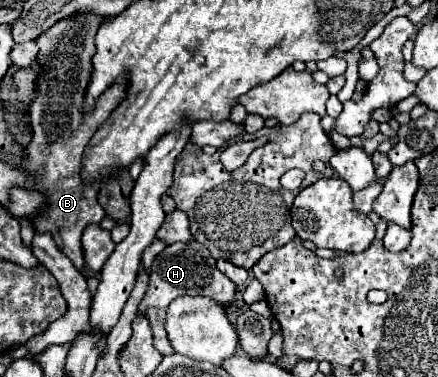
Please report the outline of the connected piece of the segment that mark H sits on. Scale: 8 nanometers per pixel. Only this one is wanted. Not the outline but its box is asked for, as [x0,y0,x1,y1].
[138,240,236,314]

